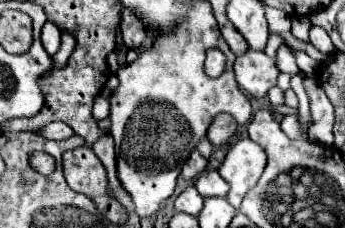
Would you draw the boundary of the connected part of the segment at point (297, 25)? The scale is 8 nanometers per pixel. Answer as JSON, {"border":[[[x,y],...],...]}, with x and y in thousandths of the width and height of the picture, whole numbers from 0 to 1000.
{"border":[[[849,75],[849,154],[875,180],[893,180],[901,92],[896,75]]]}

